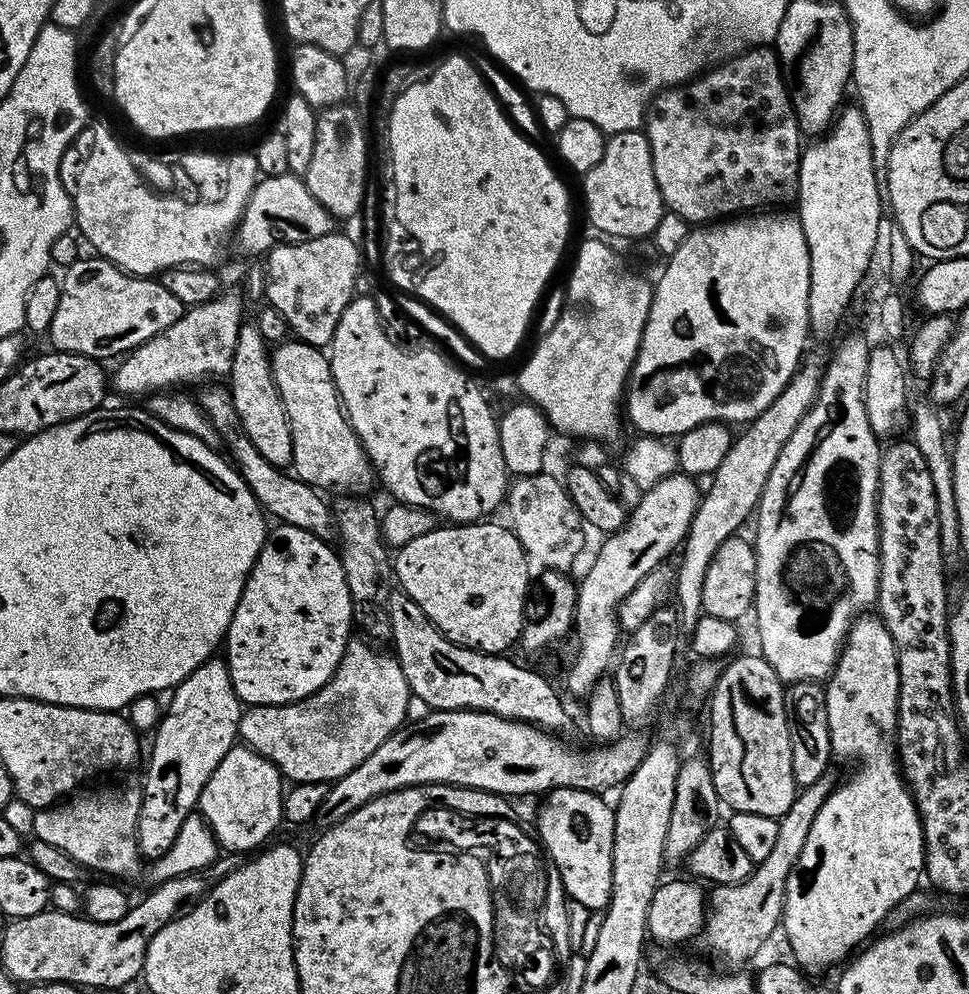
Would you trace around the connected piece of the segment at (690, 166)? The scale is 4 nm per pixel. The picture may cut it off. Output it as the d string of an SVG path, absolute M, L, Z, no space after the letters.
M761 46L743 52L741 56L733 56L731 60L723 61L705 71L694 80L689 80L683 86L673 86L661 91L653 99L650 111L646 116L646 135L650 142L650 154L654 162L654 178L658 182L658 190L664 199L665 209L678 218L688 221L692 226L704 226L709 222L719 222L749 210L772 210L777 206L788 206L797 199L800 190L800 158L802 155L802 133L796 115L792 109L792 100L788 96L788 85L784 83L784 72L780 69L780 59L776 57L771 47Z

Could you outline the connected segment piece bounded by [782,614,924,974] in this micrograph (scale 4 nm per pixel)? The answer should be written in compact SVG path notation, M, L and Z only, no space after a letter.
M864 614L853 622L844 647L836 658L836 667L826 681L824 701L833 749L868 748L868 765L858 769L841 788L840 785L833 787L826 802L822 802L822 810L818 810L818 818L814 818L810 834L806 834L802 854L798 854L798 862L794 862L786 878L782 932L784 928L788 935L791 959L808 974L832 968L839 960L847 961L873 935L871 932L883 920L889 919L892 908L902 903L911 892L917 891L919 884L916 883L922 880L924 870L924 835L920 815L904 782L896 755L898 662L894 638L890 638L890 630L886 630L879 615Z

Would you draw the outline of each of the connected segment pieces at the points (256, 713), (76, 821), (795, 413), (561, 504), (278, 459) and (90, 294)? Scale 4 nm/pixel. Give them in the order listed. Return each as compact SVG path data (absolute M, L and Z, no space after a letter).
M349 639L342 662L336 673L328 679L326 686L322 686L305 700L270 706L253 704L241 711L239 739L270 761L285 781L292 784L314 782L318 786L324 786L340 780L350 774L354 766L362 766L362 762L366 762L366 758L370 758L370 754L374 754L374 750L378 750L378 746L382 746L382 742L386 742L386 738L390 738L390 734L397 732L409 719L408 683L395 655L391 651L375 652L372 649L375 647L367 639L356 639Z
M96 788L93 792L81 791L63 802L57 802L50 808L41 808L34 818L34 826L31 835L42 842L50 842L50 846L58 846L93 873L105 872L105 877L120 878L116 876L136 876L140 872L142 857L140 847L136 845L136 827L140 817L140 802L142 792L136 788Z
M797 374L792 376L788 385L782 390L782 394L778 394L778 398L774 398L774 402L770 402L770 406L766 406L766 410L762 410L762 414L758 414L758 418L751 421L741 431L745 431L741 436L739 433L733 439L730 454L726 454L726 458L722 458L722 466L718 466L718 470L712 473L710 477L712 485L706 488L700 497L700 504L696 508L694 518L690 522L688 536L684 539L682 551L679 553L679 556L681 555L680 566L678 564L674 570L674 597L676 596L674 607L680 613L681 633L691 634L698 618L703 613L702 582L706 580L706 569L710 566L710 558L714 558L714 554L718 552L718 546L722 546L722 542L737 535L741 531L740 527L747 520L749 523L750 517L757 511L760 495L763 494L766 482L770 478L770 470L774 470L774 462L778 458L778 454L782 454L782 446L786 446L786 442L790 442L790 434L794 434L798 422L802 422L802 418L810 410L819 389L819 375L803 376L803 374Z
M548 470L517 477L506 497L509 525L523 546L528 565L535 571L569 571L581 554L586 533L579 510L563 484Z
M254 322L241 323L226 384L230 389L234 410L238 410L240 428L246 430L246 438L254 442L258 454L262 454L266 462L278 469L287 469L292 463L290 422L286 406L282 406L282 398L274 382L269 341L264 339L262 330Z
M88 254L85 260L74 261L64 272L64 281L60 284L60 297L56 300L52 321L48 324L48 336L52 339L51 347L55 351L73 352L108 362L111 356L123 357L162 330L174 326L174 322L178 322L184 311L185 304L174 298L174 294L170 294L170 290L166 290L166 286L159 279L132 276L104 257Z

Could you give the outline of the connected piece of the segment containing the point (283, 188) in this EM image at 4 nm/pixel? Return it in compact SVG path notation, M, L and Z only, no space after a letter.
M291 174L286 176L265 176L252 189L250 198L244 207L244 212L240 215L240 223L234 229L234 240L240 243L242 251L256 256L259 252L261 254L271 252L278 244L310 242L314 238L327 236L333 231L332 224L334 225L334 217L325 210L322 202L318 202L318 198L314 198L314 194L310 194L310 190L305 186L301 177Z

